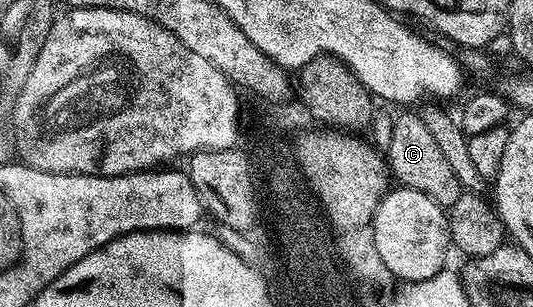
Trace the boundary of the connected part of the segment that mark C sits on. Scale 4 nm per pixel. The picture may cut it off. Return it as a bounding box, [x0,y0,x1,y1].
[387,110,463,206]

